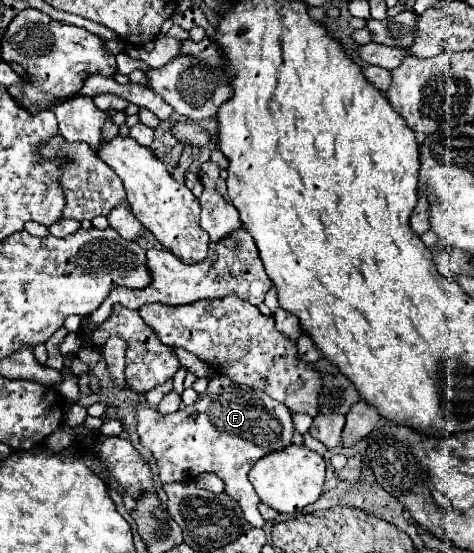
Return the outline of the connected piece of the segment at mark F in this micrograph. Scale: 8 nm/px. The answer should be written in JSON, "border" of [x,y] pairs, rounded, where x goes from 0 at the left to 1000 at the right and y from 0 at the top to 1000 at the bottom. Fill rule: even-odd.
{"border":[[[479,698],[462,716],[420,712],[416,727],[378,745],[340,752],[302,723],[289,738],[289,781],[297,803],[310,807],[335,839],[340,872],[407,868],[424,854],[454,854],[475,872],[475,890],[500,904],[525,948],[555,955],[559,940],[546,926],[546,897],[521,857],[542,832],[568,817],[597,814],[618,803],[614,741],[551,705],[521,698]]]}

